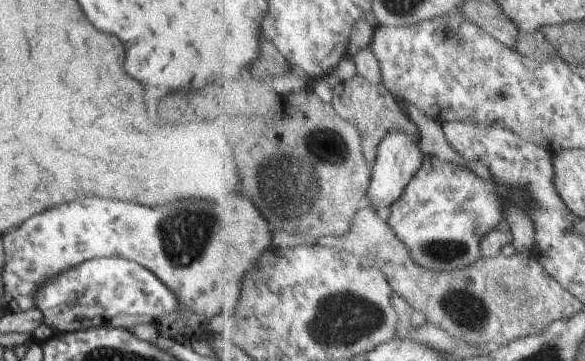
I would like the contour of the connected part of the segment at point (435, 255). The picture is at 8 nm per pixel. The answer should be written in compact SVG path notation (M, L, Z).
M426 155L422 169L412 179L404 190L403 196L390 209L388 223L392 232L402 244L407 245L412 257L423 266L430 269L453 272L457 269L468 267L478 261L481 255L480 242L483 236L496 230L501 220L507 219L510 207L516 207L516 213L524 212L520 207L532 206L535 201L531 198L528 190L521 191L518 188L501 184L493 177L484 179L478 177L466 166L454 165L433 155Z

